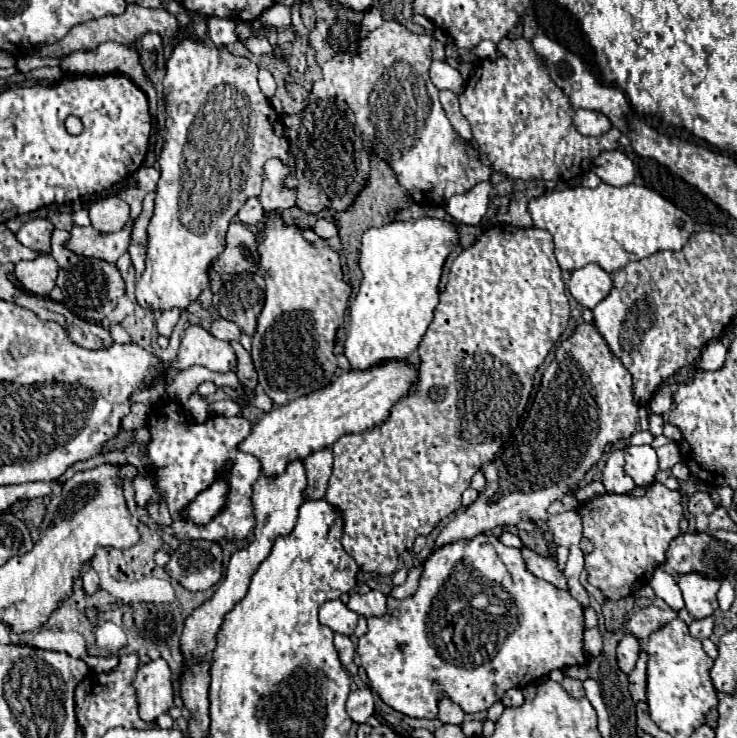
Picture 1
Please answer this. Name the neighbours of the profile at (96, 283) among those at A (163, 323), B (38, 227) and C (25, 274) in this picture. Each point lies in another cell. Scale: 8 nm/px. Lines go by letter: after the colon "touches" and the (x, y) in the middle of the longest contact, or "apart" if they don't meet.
A: apart
B: touches (50, 239)
C: touches (57, 266)

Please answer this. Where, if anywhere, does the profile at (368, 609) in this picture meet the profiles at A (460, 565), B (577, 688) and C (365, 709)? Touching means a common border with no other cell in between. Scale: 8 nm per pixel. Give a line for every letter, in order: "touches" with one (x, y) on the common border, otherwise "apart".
A: touches (381, 615)
B: apart
C: apart

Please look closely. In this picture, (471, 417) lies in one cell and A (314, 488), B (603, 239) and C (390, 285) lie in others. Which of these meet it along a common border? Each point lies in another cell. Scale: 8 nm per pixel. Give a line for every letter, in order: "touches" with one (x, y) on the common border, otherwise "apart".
A: touches (331, 472)
B: touches (553, 244)
C: touches (430, 322)

